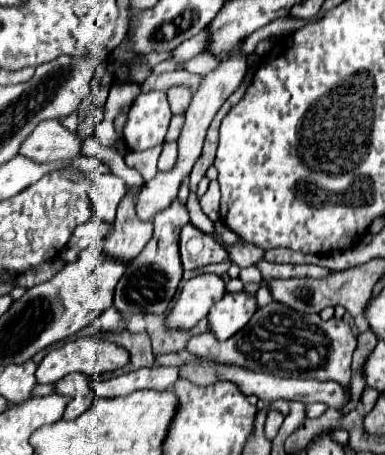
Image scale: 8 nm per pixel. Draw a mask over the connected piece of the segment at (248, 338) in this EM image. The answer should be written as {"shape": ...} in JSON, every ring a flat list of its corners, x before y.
{"shape":[[271,301,267,307,257,309,245,329,227,341,215,339,211,331,189,339,189,353,199,357,219,359,219,363,235,363,251,371,267,371,283,377,311,377,319,381,335,381,341,387,351,383,351,355,357,339,351,327,341,319,323,321,319,315,299,315,289,307]]}

